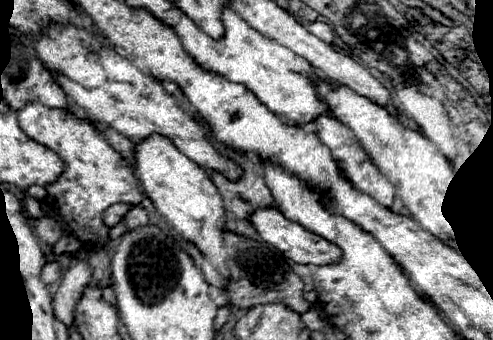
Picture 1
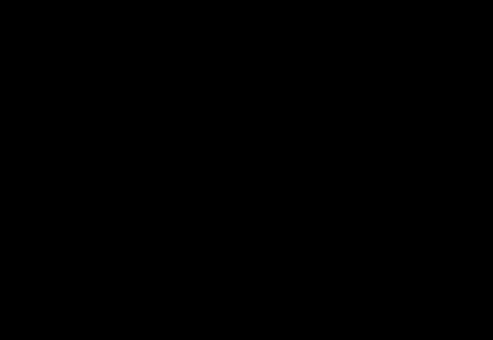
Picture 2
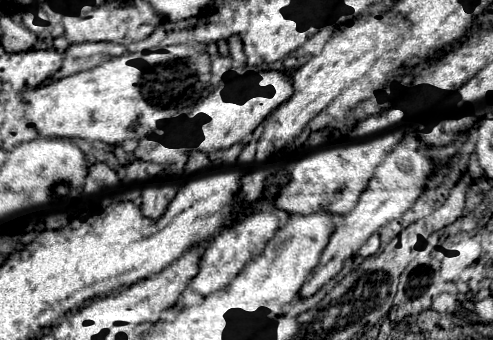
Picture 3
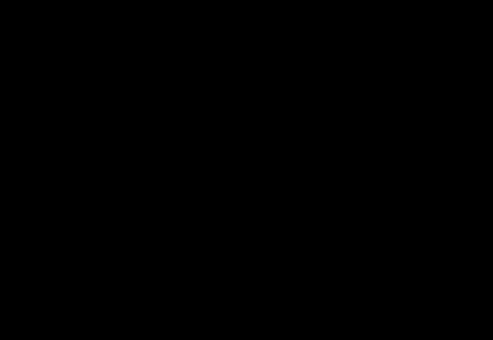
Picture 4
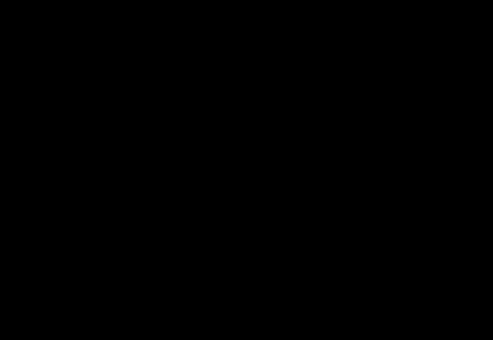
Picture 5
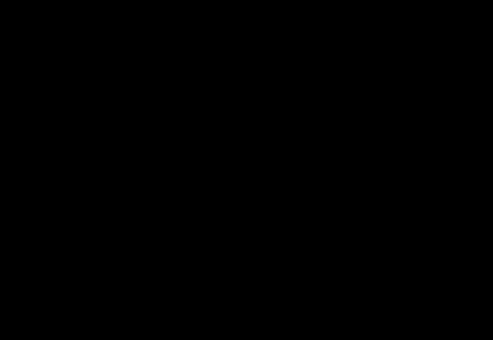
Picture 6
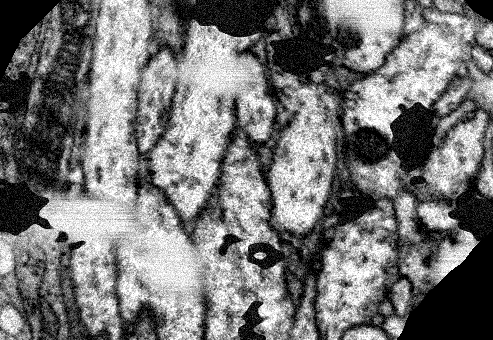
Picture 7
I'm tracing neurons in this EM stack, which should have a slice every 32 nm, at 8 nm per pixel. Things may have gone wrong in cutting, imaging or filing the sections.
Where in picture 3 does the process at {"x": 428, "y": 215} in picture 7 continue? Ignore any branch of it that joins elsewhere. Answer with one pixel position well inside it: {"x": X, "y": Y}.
{"x": 179, "y": 2}

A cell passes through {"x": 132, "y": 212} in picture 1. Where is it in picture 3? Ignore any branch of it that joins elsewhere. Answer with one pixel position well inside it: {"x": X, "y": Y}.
{"x": 221, "y": 66}

